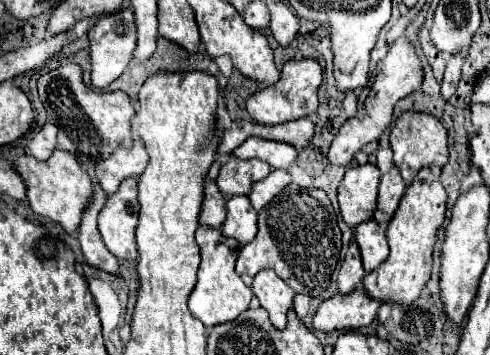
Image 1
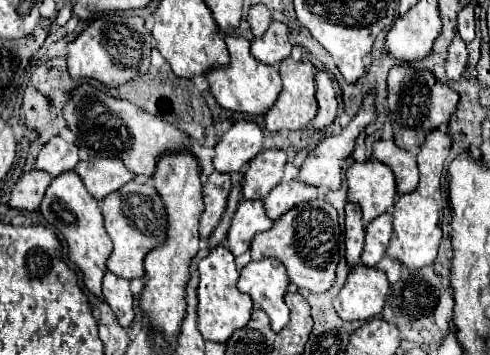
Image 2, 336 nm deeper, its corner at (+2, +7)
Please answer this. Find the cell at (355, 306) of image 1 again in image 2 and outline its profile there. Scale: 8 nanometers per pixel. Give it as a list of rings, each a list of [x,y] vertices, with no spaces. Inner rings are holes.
[[[358,265],[334,299],[334,309],[344,321],[368,321],[382,311],[388,291],[390,285],[382,269]]]

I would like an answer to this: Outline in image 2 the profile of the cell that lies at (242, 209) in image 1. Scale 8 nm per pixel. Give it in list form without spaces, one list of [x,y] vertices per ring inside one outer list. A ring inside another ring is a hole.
[[[242,201],[234,213],[226,247],[232,251],[234,257],[246,253],[250,249],[250,241],[256,233],[268,231],[272,221],[264,213],[262,201]]]

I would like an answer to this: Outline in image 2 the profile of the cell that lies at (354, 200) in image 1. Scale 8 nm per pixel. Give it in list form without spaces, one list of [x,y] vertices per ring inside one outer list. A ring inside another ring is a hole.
[[[376,159],[354,163],[348,169],[346,177],[348,177],[348,201],[354,201],[362,207],[366,225],[394,205],[396,199],[394,173],[384,163]]]

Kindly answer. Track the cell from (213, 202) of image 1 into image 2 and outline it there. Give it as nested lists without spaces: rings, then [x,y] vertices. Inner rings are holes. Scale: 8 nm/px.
[[[214,171],[202,189],[202,199],[204,199],[204,211],[200,217],[200,239],[208,239],[212,231],[216,229],[218,221],[222,219],[222,213],[226,209],[226,197],[230,193],[230,175]]]

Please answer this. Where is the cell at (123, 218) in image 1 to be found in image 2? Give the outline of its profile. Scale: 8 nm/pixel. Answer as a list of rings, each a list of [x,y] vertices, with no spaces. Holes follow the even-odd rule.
[[[130,181],[122,189],[110,193],[102,203],[102,215],[106,233],[110,235],[114,243],[114,251],[108,259],[108,271],[122,279],[140,279],[144,277],[144,257],[152,249],[160,247],[160,243],[166,241],[166,229],[168,229],[168,217],[164,203],[160,201],[160,195],[156,195],[152,181],[138,183]]]

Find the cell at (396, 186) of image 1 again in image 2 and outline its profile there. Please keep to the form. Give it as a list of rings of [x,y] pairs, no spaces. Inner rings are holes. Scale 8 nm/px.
[[[380,139],[374,143],[374,157],[388,165],[396,175],[396,187],[398,193],[410,193],[418,185],[418,167],[416,167],[416,155],[396,147],[394,139]]]

